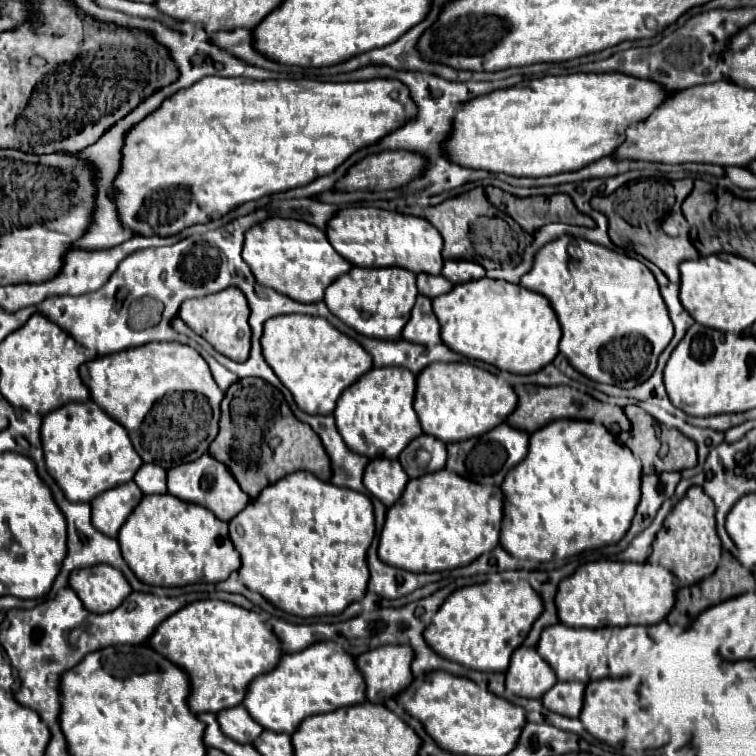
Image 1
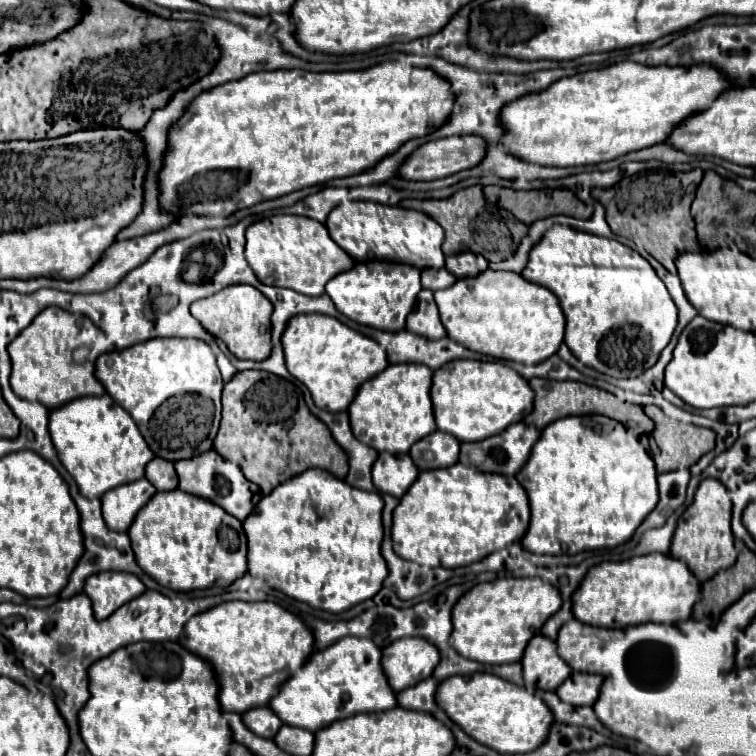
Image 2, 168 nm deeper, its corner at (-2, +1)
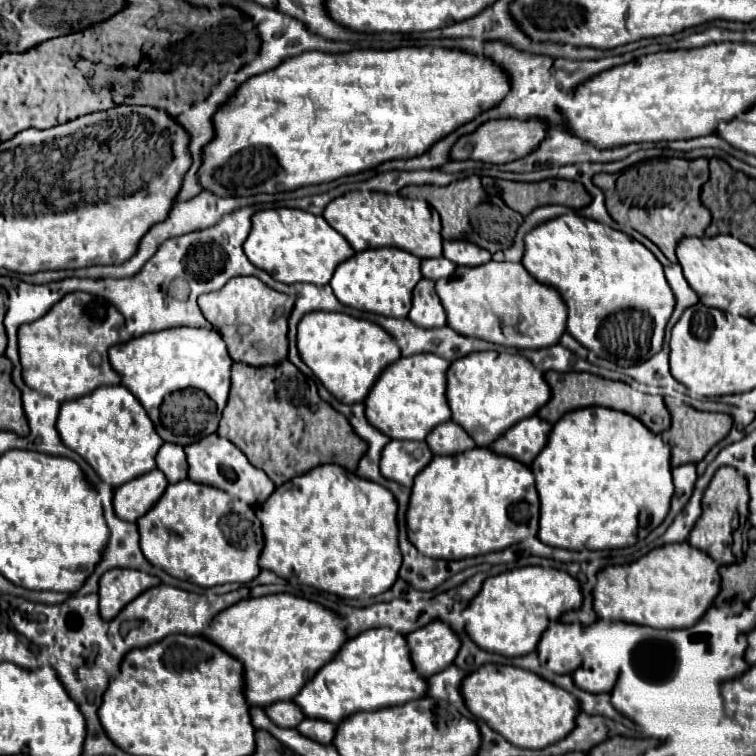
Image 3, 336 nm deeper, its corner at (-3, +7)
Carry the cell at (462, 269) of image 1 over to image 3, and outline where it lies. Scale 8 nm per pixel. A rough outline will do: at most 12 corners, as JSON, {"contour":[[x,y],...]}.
{"contour":[[445,240],[443,256],[457,266],[481,266],[491,254],[465,240]]}

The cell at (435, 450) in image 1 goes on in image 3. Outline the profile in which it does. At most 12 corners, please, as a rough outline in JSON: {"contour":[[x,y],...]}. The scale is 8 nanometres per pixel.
{"contour":[[455,422],[435,426],[427,442],[435,456],[475,448],[473,438]]}

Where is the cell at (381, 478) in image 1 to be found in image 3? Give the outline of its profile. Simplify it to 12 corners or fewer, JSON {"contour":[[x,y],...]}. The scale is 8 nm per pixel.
{"contour":[[391,440],[381,474],[403,486],[433,460],[425,442]]}

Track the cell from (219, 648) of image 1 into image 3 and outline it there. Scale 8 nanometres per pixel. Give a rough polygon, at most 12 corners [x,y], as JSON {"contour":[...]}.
{"contour":[[293,594],[239,600],[201,636],[253,706],[291,700],[347,640]]}

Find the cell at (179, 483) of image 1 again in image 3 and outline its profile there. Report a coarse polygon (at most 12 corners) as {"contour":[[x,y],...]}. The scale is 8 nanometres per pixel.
{"contour":[[217,434],[185,446],[189,480],[249,506],[275,490]]}

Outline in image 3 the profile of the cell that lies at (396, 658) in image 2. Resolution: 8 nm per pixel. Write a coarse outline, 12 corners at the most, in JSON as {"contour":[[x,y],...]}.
{"contour":[[445,622],[407,634],[423,678],[453,664],[461,646]]}

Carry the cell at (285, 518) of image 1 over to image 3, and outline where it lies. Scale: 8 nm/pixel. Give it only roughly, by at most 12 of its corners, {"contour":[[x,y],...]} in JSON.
{"contour":[[337,464],[255,510],[259,566],[339,598],[397,580],[397,502]]}

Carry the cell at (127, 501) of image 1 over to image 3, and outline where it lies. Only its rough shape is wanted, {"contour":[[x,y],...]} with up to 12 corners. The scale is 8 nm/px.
{"contour":[[151,470],[117,486],[113,508],[125,522],[141,518],[165,492]]}

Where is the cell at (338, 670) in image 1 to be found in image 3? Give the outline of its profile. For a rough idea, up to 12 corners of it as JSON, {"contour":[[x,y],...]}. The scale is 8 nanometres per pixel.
{"contour":[[405,636],[349,638],[293,702],[309,718],[423,698]]}

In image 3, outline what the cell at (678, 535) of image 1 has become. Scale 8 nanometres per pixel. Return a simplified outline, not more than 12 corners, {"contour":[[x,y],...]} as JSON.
{"contour":[[745,478],[709,482],[687,542],[719,566],[737,562],[733,532],[749,528]]}

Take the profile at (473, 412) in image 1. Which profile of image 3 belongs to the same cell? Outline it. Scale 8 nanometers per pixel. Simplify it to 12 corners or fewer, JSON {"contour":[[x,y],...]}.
{"contour":[[473,352],[447,400],[477,442],[537,414],[551,390],[517,354]]}

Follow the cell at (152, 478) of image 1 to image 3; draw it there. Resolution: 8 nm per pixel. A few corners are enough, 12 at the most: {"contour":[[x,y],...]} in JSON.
{"contour":[[163,444],[157,468],[175,484],[187,478],[181,446]]}

